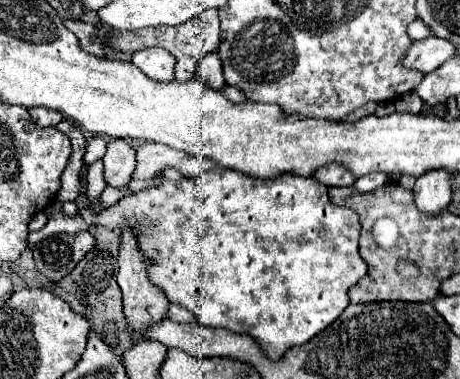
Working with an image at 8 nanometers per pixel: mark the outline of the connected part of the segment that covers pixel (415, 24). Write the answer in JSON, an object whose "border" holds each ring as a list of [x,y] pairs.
{"border":[[[415,18],[415,20],[409,24],[407,34],[409,34],[411,40],[421,40],[421,38],[427,38],[427,36],[429,36],[429,28],[427,28],[419,18]]]}

